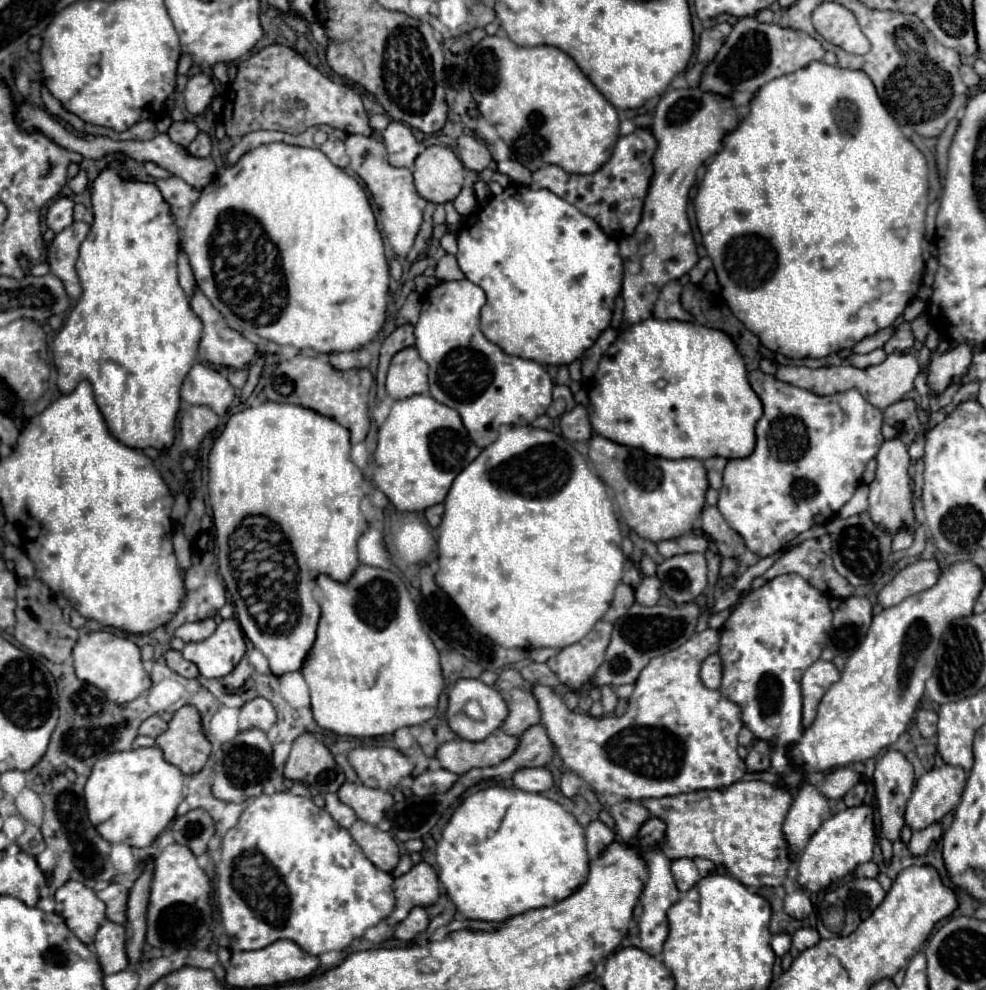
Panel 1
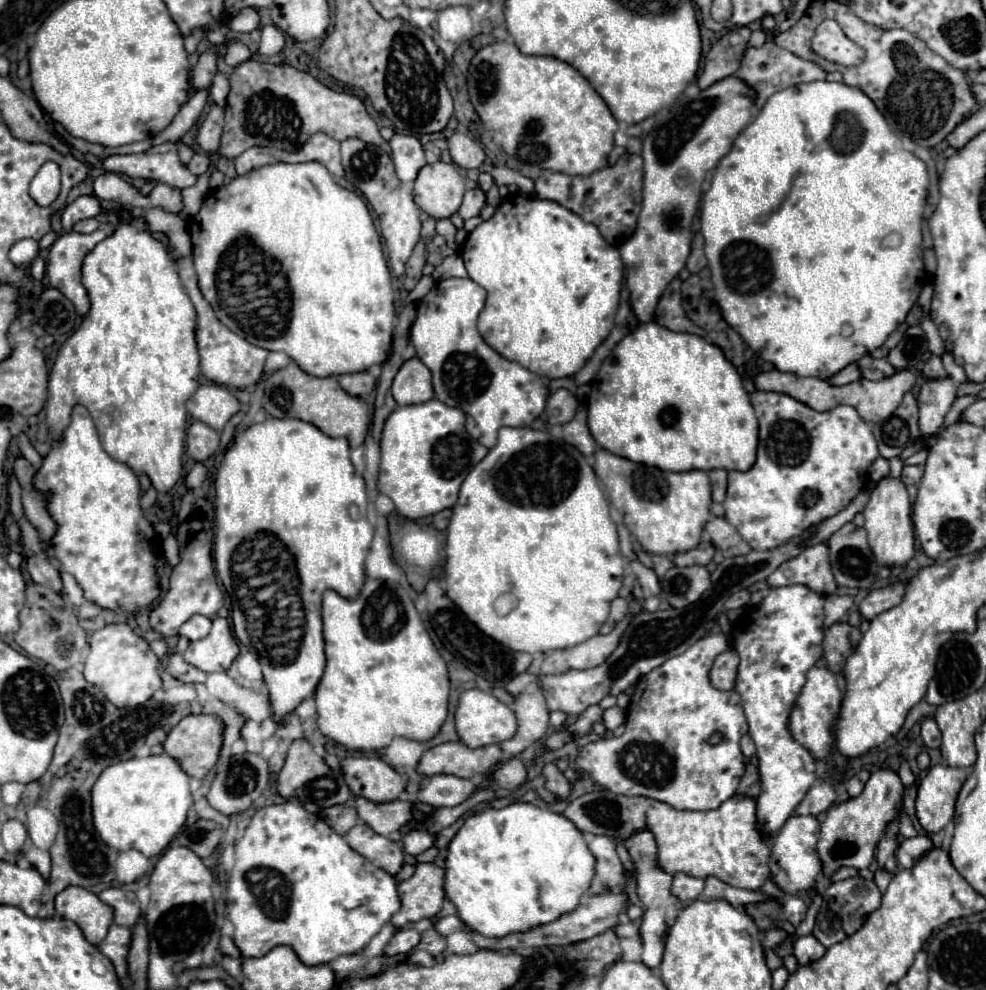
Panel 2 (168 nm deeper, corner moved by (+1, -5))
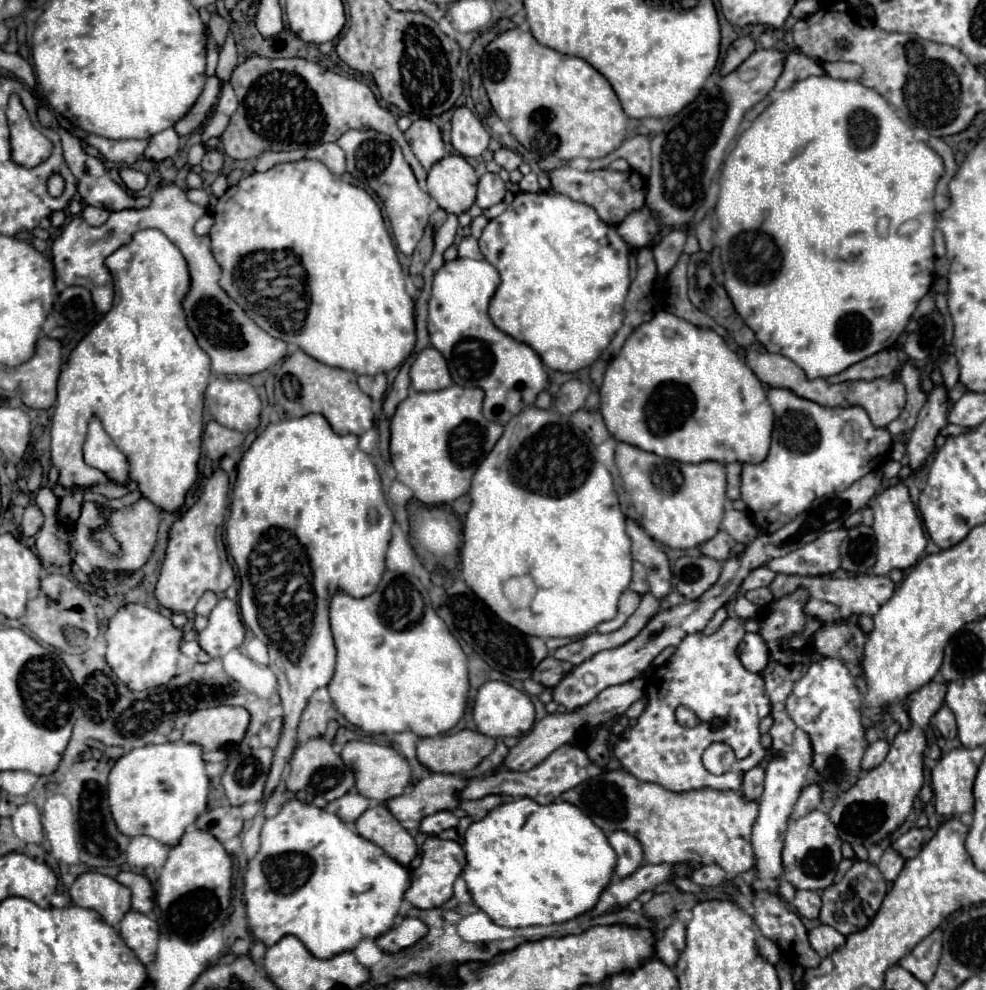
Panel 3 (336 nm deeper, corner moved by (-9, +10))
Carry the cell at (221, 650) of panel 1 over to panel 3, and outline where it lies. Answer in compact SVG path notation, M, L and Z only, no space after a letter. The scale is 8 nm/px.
M220 598L216 608L208 616L208 626L198 634L198 644L212 658L226 656L232 648L238 648L244 640L244 624L240 620L238 602Z

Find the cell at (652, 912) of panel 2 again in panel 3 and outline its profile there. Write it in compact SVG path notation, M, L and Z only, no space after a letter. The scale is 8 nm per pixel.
M676 920L666 928L664 936L656 942L656 958L664 960L664 964L674 968L680 952L684 950L684 940L686 940L686 928L680 920Z

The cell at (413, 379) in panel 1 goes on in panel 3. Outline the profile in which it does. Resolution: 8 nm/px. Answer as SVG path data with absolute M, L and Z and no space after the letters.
M432 346L424 348L416 356L410 368L410 380L412 380L412 386L420 392L434 392L434 390L452 386L448 364L444 356L440 356L440 352L436 352L436 348Z

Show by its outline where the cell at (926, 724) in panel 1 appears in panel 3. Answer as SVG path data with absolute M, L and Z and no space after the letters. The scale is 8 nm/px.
M942 706L942 708L936 712L934 724L936 724L936 728L940 730L940 734L942 734L944 738L948 738L948 740L956 738L956 720L954 720L954 714L950 712L948 706Z

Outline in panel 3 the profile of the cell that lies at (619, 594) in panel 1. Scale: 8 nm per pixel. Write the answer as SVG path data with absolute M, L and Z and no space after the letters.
M626 590L626 592L622 594L622 598L620 598L618 610L624 612L626 616L630 616L630 614L638 608L638 604L640 604L640 596L638 596L636 592L632 592L632 590Z

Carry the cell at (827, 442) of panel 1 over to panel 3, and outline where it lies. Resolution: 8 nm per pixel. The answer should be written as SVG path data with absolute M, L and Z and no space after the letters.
M768 388L766 394L774 410L774 432L772 432L770 454L760 464L742 466L740 492L742 492L742 500L746 502L752 514L752 520L760 526L762 532L772 534L780 530L784 524L788 524L788 520L800 516L800 512L804 512L810 506L810 502L814 502L816 498L846 490L868 472L880 468L886 462L886 456L892 448L892 436L886 428L876 428L870 422L868 414L858 406L824 408L782 388Z

